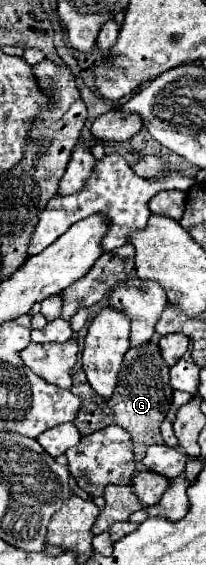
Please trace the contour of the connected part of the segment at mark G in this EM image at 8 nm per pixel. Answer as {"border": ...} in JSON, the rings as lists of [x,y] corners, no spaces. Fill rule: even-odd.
{"border":[[[147,342],[147,346],[129,348],[125,354],[121,372],[119,372],[119,384],[117,384],[111,400],[99,398],[95,394],[95,390],[89,386],[85,374],[81,370],[77,370],[73,374],[71,392],[81,398],[81,410],[79,410],[77,418],[73,420],[73,424],[77,426],[77,430],[81,434],[91,434],[109,424],[121,426],[123,430],[127,430],[131,434],[133,446],[135,446],[135,458],[141,460],[149,446],[163,444],[159,426],[167,416],[167,410],[171,406],[171,394],[173,394],[173,388],[169,386],[167,370],[169,370],[169,366],[163,362],[163,358],[157,350],[157,344]]]}

